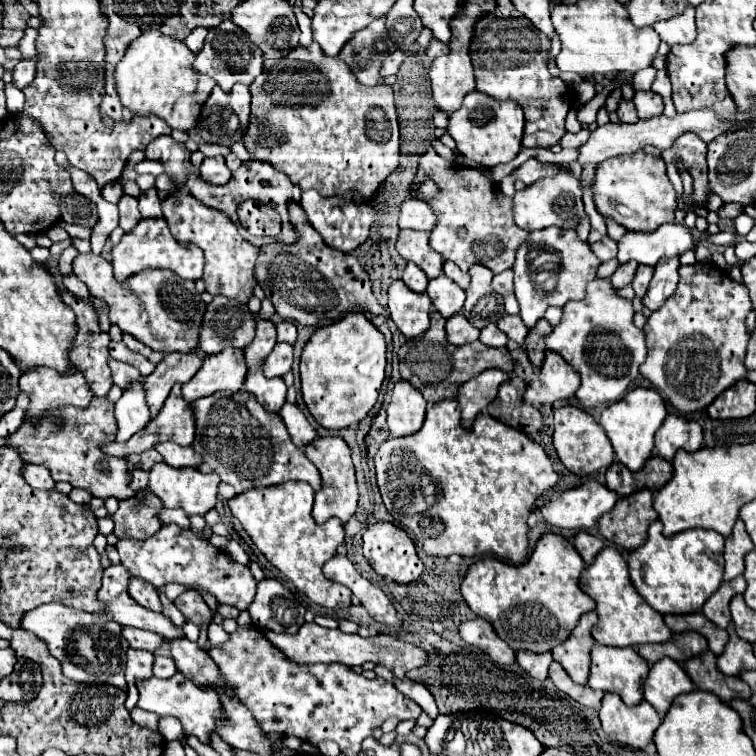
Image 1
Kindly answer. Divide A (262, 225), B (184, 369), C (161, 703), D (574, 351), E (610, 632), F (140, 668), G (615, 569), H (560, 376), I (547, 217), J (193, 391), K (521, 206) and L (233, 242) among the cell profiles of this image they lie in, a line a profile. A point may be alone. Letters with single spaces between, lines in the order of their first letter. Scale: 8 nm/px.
A
B
C
D
E G
F
H
I K
J
L

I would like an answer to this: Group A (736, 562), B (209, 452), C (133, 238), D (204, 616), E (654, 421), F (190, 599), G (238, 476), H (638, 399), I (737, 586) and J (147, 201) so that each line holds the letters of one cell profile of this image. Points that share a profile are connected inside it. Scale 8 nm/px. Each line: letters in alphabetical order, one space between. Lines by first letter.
A
B G
C
D F
E H
I
J

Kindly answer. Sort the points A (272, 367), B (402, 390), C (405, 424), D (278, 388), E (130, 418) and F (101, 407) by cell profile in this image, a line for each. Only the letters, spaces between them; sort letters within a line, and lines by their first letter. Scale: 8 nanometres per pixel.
A
B C
D
E
F

